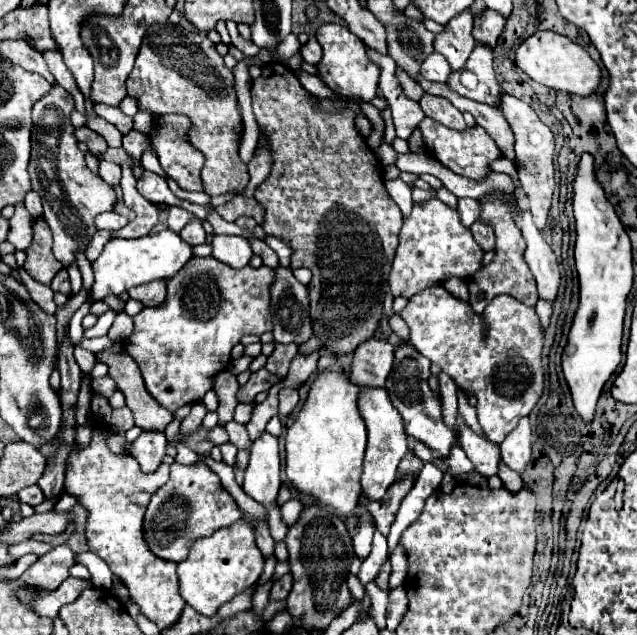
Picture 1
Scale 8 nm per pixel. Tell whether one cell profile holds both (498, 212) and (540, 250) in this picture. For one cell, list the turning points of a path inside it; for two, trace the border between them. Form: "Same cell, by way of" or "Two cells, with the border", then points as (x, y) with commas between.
Two cells, with the border (512, 204), (511, 216), (522, 232), (522, 237), (525, 241), (524, 257), (536, 280), (539, 297)

